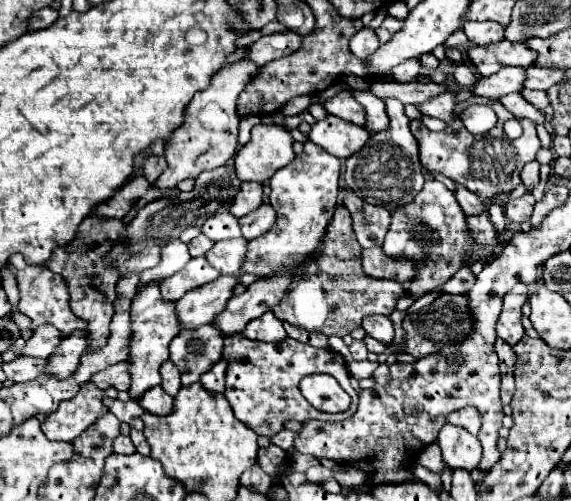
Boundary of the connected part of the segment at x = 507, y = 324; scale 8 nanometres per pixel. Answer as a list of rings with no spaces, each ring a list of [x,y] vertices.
[[[507,294],[503,298],[503,310],[497,322],[497,336],[509,342],[511,346],[515,346],[525,334],[521,324],[521,306],[525,302],[527,302],[525,294]]]

